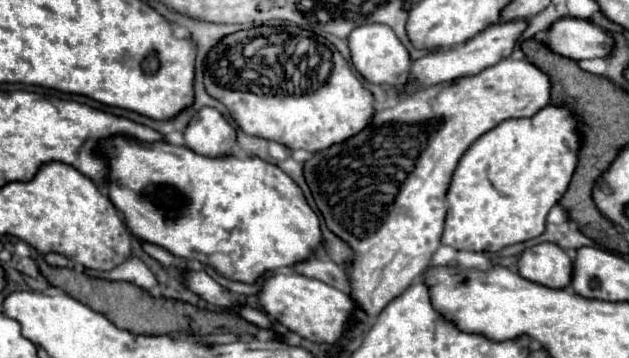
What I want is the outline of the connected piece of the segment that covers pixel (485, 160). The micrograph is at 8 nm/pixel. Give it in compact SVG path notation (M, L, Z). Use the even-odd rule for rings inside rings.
M547 105L543 107L541 111L537 111L533 117L519 117L519 119L507 119L503 123L499 123L495 129L487 131L485 135L481 135L469 149L467 153L461 157L455 173L453 173L453 181L451 181L451 187L447 191L447 219L445 219L445 229L443 229L443 237L441 237L441 243L443 245L449 245L457 251L499 251L507 245L513 245L513 243L521 243L521 241L527 241L527 239L535 239L539 237L543 231L545 231L545 223L547 223L547 215L551 211L553 205L557 205L561 201L561 195L565 195L565 187L569 187L571 183L571 177L577 169L577 151L581 149L581 135L577 135L577 117L567 109L567 107L561 107L561 105Z

